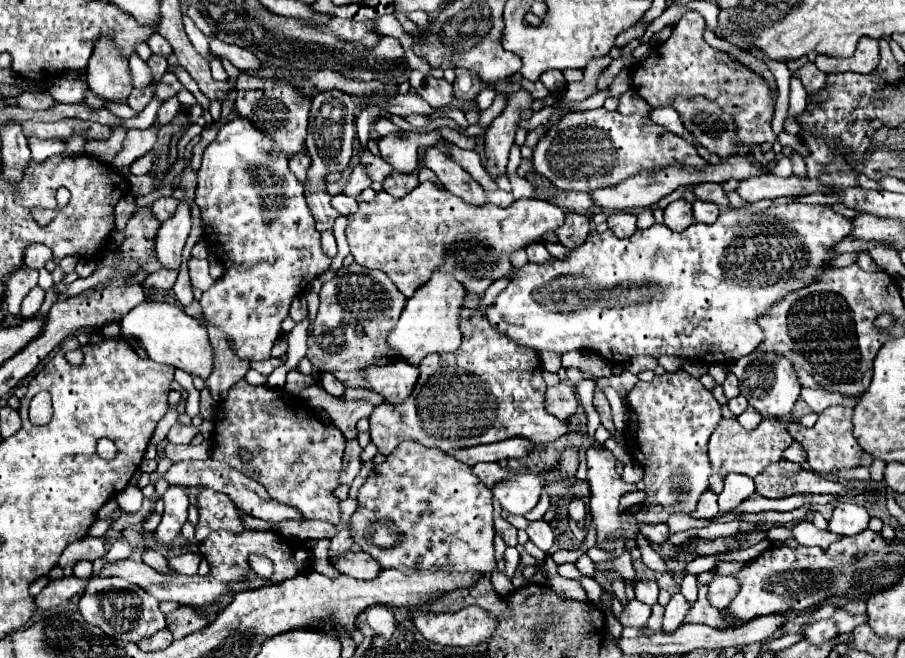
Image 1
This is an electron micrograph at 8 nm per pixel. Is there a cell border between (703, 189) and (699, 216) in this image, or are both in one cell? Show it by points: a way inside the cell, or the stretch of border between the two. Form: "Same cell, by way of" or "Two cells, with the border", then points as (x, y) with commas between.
Two cells, with the border (698, 199), (702, 199), (708, 202), (715, 202), (722, 210)

